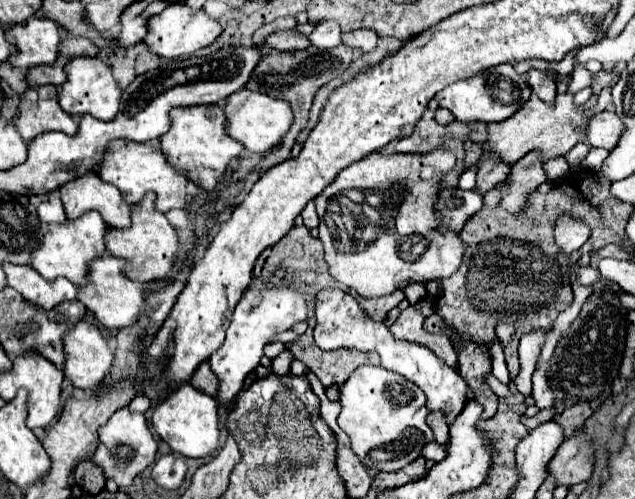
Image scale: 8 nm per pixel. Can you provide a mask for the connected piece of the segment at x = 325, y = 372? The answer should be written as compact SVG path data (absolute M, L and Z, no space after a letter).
M314 313L308 317L308 333L304 333L300 339L286 343L284 347L294 355L294 359L302 361L320 381L324 387L330 385L342 385L352 371L356 371L360 365L378 365L376 353L362 353L356 349L336 349L336 351L320 351L314 345L312 339L314 329Z

